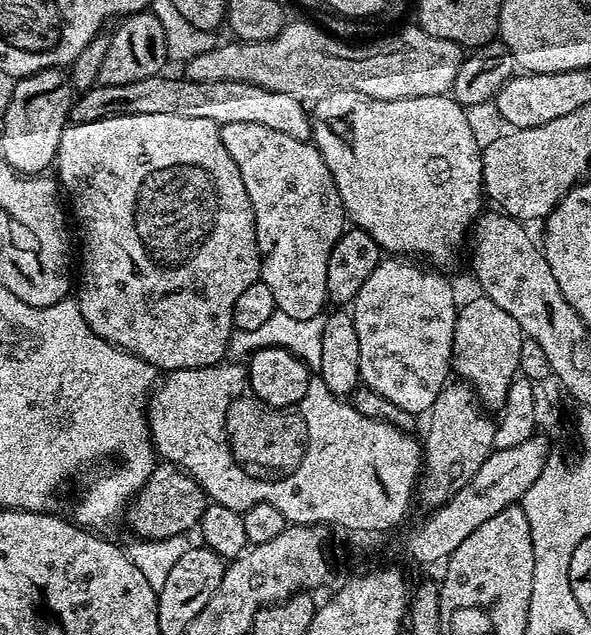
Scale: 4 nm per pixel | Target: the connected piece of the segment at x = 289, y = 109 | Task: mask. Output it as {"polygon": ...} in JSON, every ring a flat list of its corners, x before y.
{"polygon":[[168,73,142,77,142,81,130,81,130,85,106,85,100,83,88,91,77,94,68,114,72,123,102,121,115,115,138,113,166,113,173,117,206,117,206,121,218,124,257,123,266,129,278,129,295,139,312,139,310,111,301,100,288,93,278,93,253,83,242,81,190,81,183,77,171,79]]}

